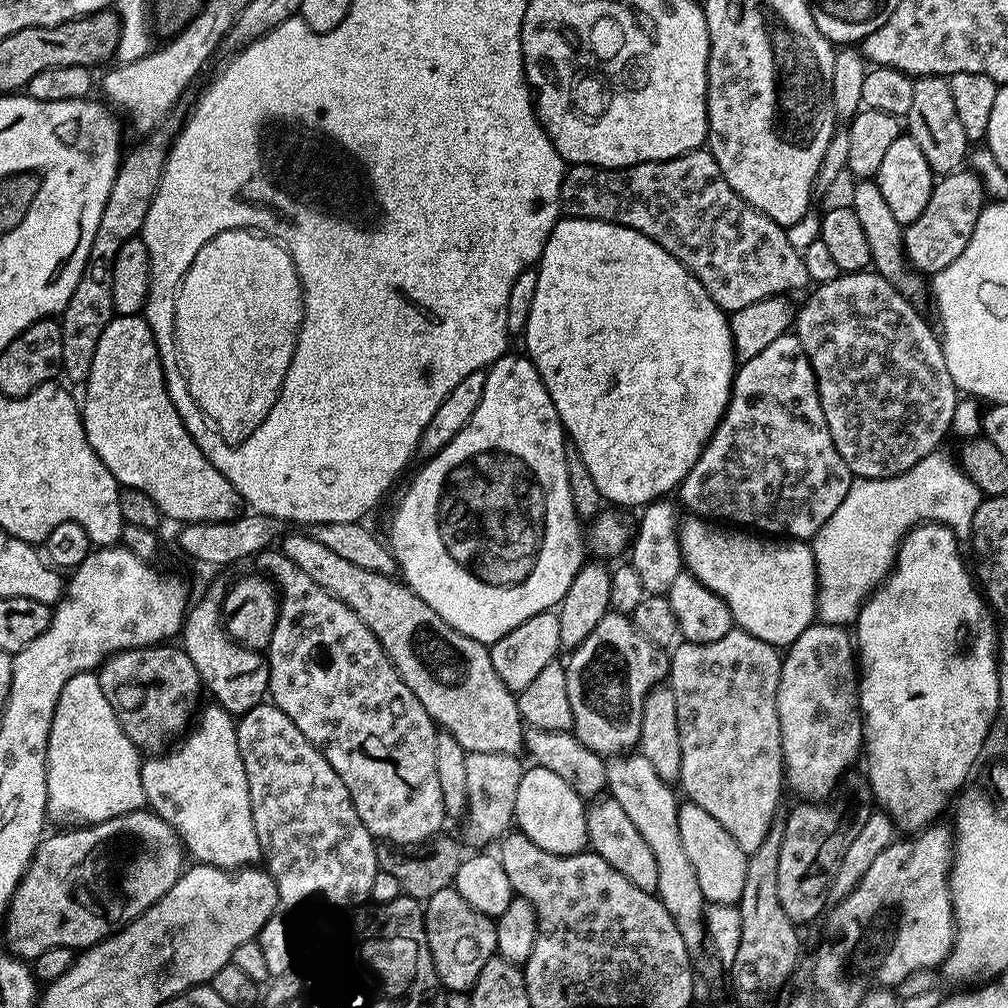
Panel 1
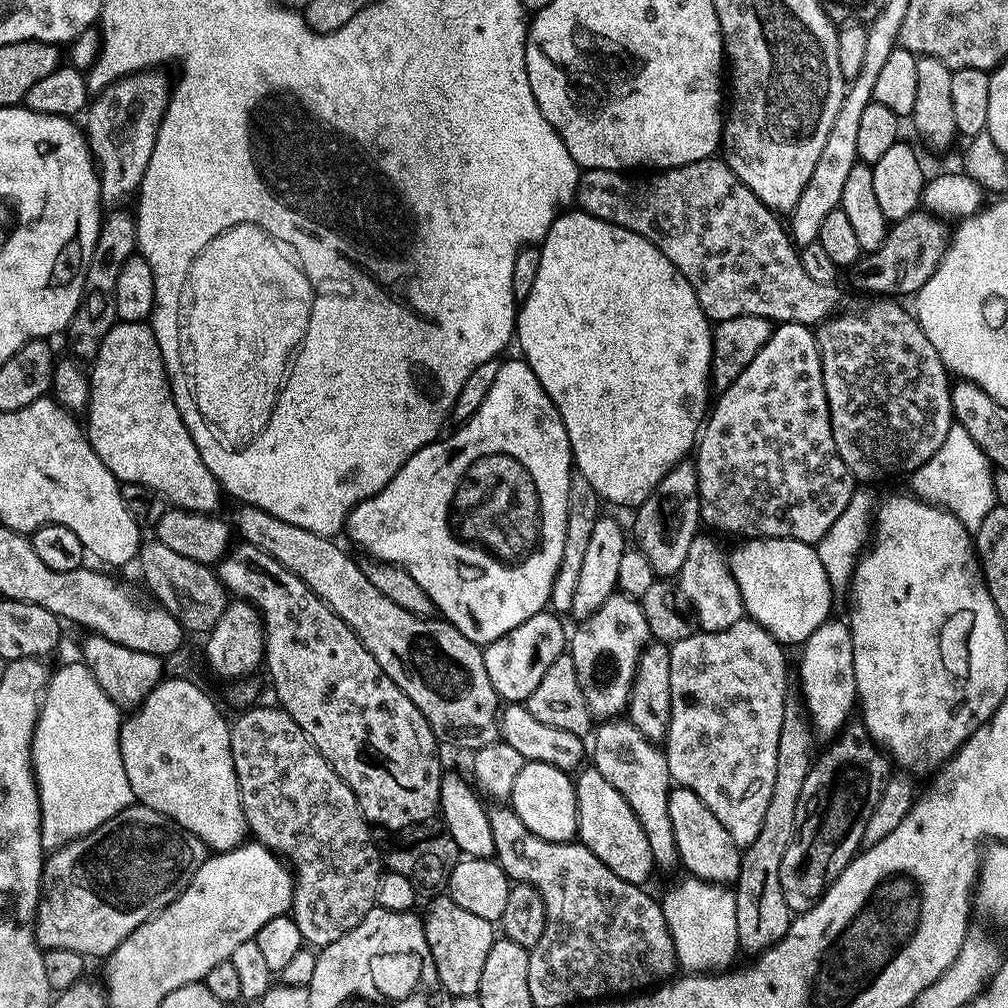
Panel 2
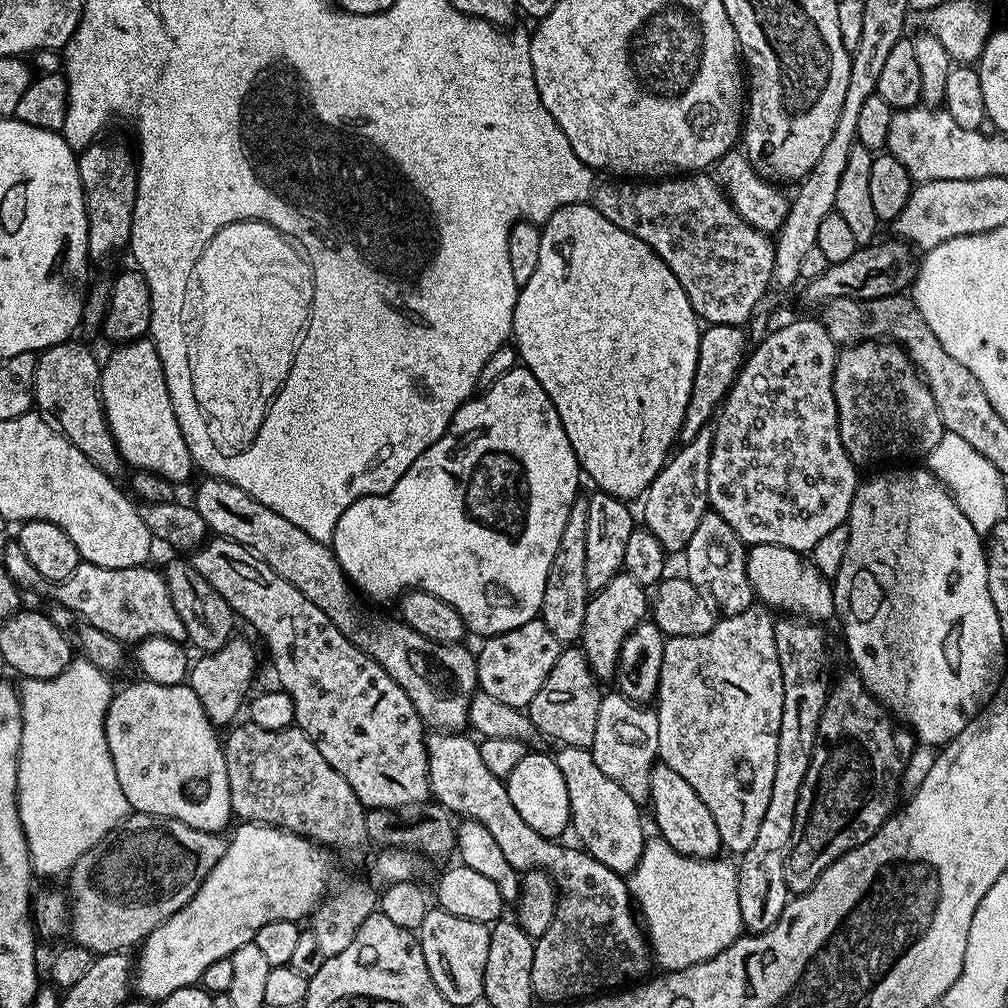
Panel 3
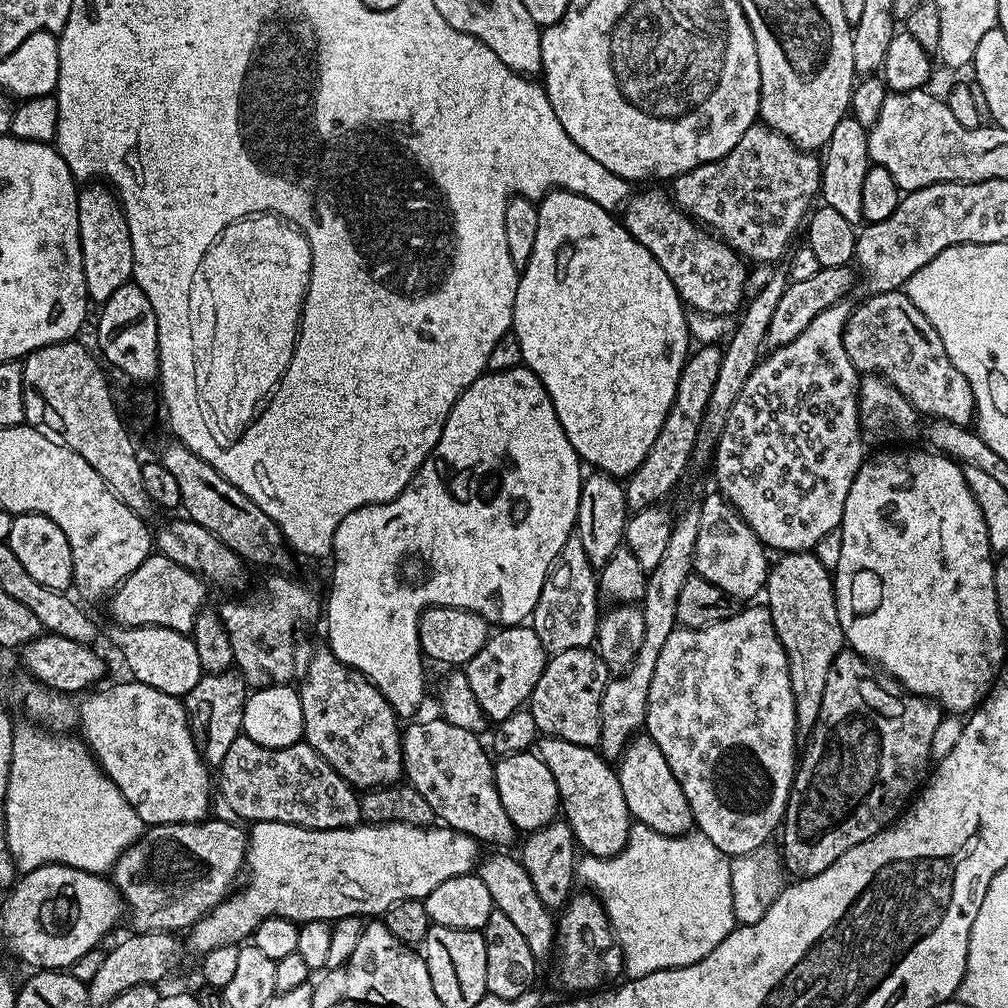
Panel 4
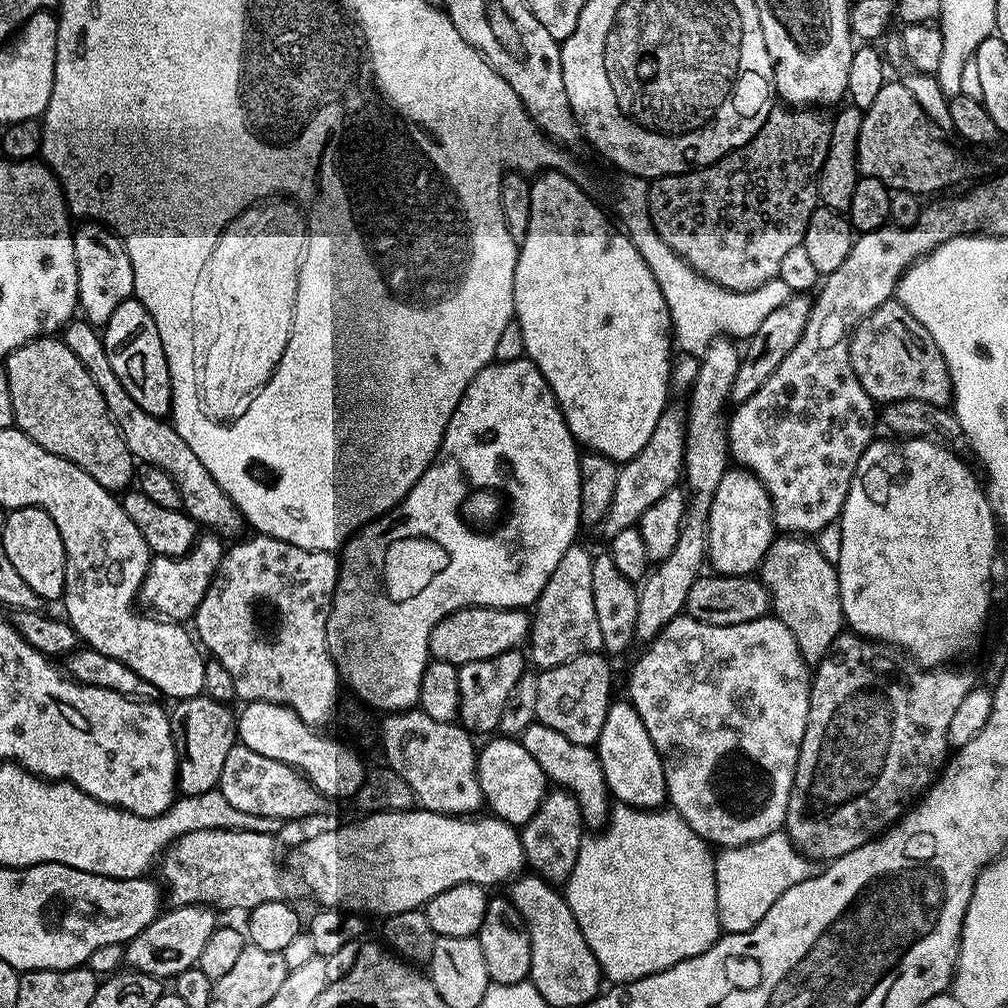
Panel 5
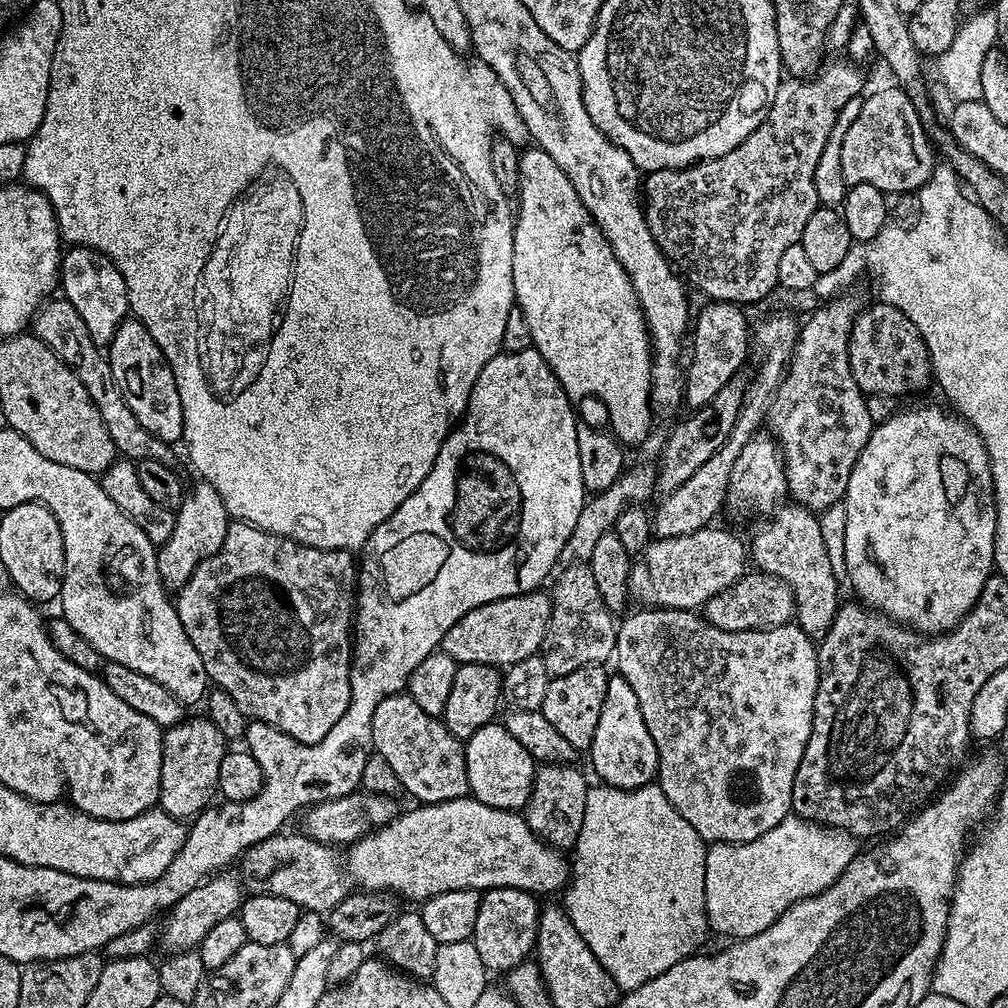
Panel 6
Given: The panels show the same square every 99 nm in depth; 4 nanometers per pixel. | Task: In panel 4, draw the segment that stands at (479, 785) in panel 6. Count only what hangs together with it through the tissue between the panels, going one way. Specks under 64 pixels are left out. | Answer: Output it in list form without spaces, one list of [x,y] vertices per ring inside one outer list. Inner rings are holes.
[[[535,751],[500,756],[495,761],[494,771],[498,798],[502,798],[502,806],[506,814],[510,814],[513,828],[527,834],[557,819],[561,811],[558,786],[554,782],[554,774],[546,770],[546,762],[542,762]]]

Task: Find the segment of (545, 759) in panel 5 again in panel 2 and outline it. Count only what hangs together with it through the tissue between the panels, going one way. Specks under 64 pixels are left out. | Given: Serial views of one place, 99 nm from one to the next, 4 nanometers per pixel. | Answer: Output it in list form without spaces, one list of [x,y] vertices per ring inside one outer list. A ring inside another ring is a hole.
[[[585,767],[575,777],[574,783],[579,843],[588,847],[603,864],[610,866],[610,870],[614,870],[618,878],[631,884],[647,885],[647,880],[654,873],[650,842],[646,842],[646,834],[642,831],[638,818],[634,818],[630,802],[626,802],[626,798],[622,798],[622,794],[618,794],[618,790],[614,790],[614,786],[610,786],[610,782],[606,782],[606,778],[602,778],[602,774],[598,774],[594,767]]]

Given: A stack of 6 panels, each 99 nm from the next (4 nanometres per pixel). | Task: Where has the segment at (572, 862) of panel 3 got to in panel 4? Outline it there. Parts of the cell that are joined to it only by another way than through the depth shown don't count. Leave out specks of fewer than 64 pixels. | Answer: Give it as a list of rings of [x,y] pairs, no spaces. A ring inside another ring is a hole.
[[[443,718],[435,719],[417,719],[412,722],[417,724],[403,729],[400,741],[407,783],[430,802],[430,810],[441,825],[465,832],[484,846],[510,843],[518,832],[502,806],[502,798],[498,798],[494,760],[485,741],[483,744],[475,732],[450,726]],[[591,891],[573,895],[572,899],[564,905],[558,916],[556,925],[556,947],[554,961],[556,960],[556,980],[565,988],[568,994],[592,994],[605,986],[611,985],[617,979],[616,975],[624,972],[624,957],[614,943],[612,927],[608,921],[606,910],[600,904],[600,899]]]

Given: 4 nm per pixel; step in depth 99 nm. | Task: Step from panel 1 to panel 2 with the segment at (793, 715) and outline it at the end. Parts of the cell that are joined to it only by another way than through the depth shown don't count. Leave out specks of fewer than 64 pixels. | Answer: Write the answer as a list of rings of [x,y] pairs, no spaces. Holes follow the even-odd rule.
[[[829,618],[825,624],[818,626],[814,634],[804,641],[800,652],[800,689],[799,695],[804,702],[804,710],[808,721],[812,724],[813,733],[817,737],[829,736],[835,738],[844,730],[845,724],[853,719],[852,711],[858,708],[856,699],[856,679],[854,678],[854,642],[852,641],[852,629],[837,618]]]

